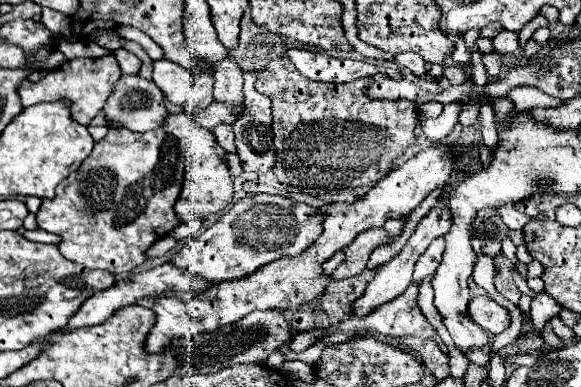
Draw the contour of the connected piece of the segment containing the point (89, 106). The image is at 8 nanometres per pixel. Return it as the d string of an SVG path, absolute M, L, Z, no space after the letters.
M103 56L103 58L83 58L83 60L71 60L71 62L63 62L63 68L55 68L49 70L45 78L41 78L39 82L31 82L31 80L23 80L17 88L19 98L23 108L39 104L39 102L55 102L59 98L67 98L71 100L73 108L71 114L75 116L75 120L79 120L81 124L89 124L105 106L107 98L111 96L115 82L121 76L119 64L115 62L113 56Z

